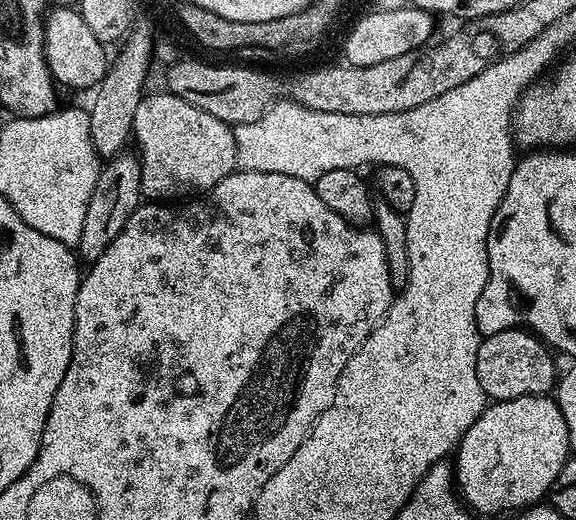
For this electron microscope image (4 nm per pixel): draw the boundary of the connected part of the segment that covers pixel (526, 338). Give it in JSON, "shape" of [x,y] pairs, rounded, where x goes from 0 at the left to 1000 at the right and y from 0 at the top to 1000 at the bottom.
{"shape":[[[908,629],[863,637],[863,644],[839,648],[828,667],[828,729],[835,735],[835,752],[842,752],[842,760],[854,773],[955,758],[967,740],[964,694],[957,685],[958,673],[927,640]]]}

